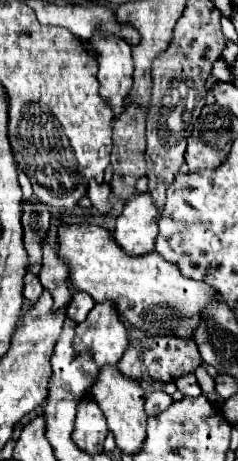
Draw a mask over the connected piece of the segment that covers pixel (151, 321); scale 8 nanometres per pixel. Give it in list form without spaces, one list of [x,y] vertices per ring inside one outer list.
[[[62,224],[60,258],[68,262],[72,288],[88,292],[94,302],[112,300],[118,312],[134,328],[146,330],[146,336],[178,334],[178,338],[192,338],[202,308],[214,302],[214,298],[220,300],[220,294],[212,286],[182,276],[178,266],[174,266],[174,262],[166,262],[158,252],[150,252],[140,258],[128,256],[118,242],[114,242],[110,232],[96,224]]]

